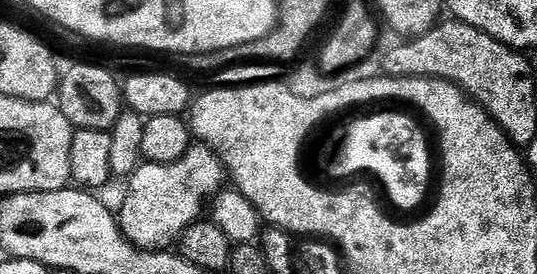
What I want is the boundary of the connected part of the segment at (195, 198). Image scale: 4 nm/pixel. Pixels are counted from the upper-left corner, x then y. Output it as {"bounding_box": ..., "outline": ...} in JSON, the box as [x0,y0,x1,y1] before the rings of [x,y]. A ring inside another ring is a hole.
{"bounding_box":[117,144,225,250],"outline":[[[202,144],[192,145],[190,150],[181,156],[179,162],[173,164],[153,164],[147,162],[140,165],[126,183],[127,195],[123,198],[123,207],[117,210],[119,226],[123,234],[134,246],[142,250],[167,250],[178,243],[179,238],[194,222],[200,221],[203,202],[210,203],[224,189],[225,171],[218,156]]]}

